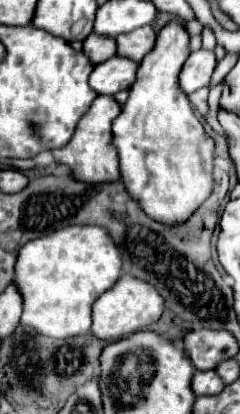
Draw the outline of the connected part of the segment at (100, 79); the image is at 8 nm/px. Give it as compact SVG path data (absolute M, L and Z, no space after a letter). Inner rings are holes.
M115 55L115 57L95 65L95 69L89 77L89 85L101 95L115 95L117 91L129 89L135 83L137 67L139 65L133 59Z

